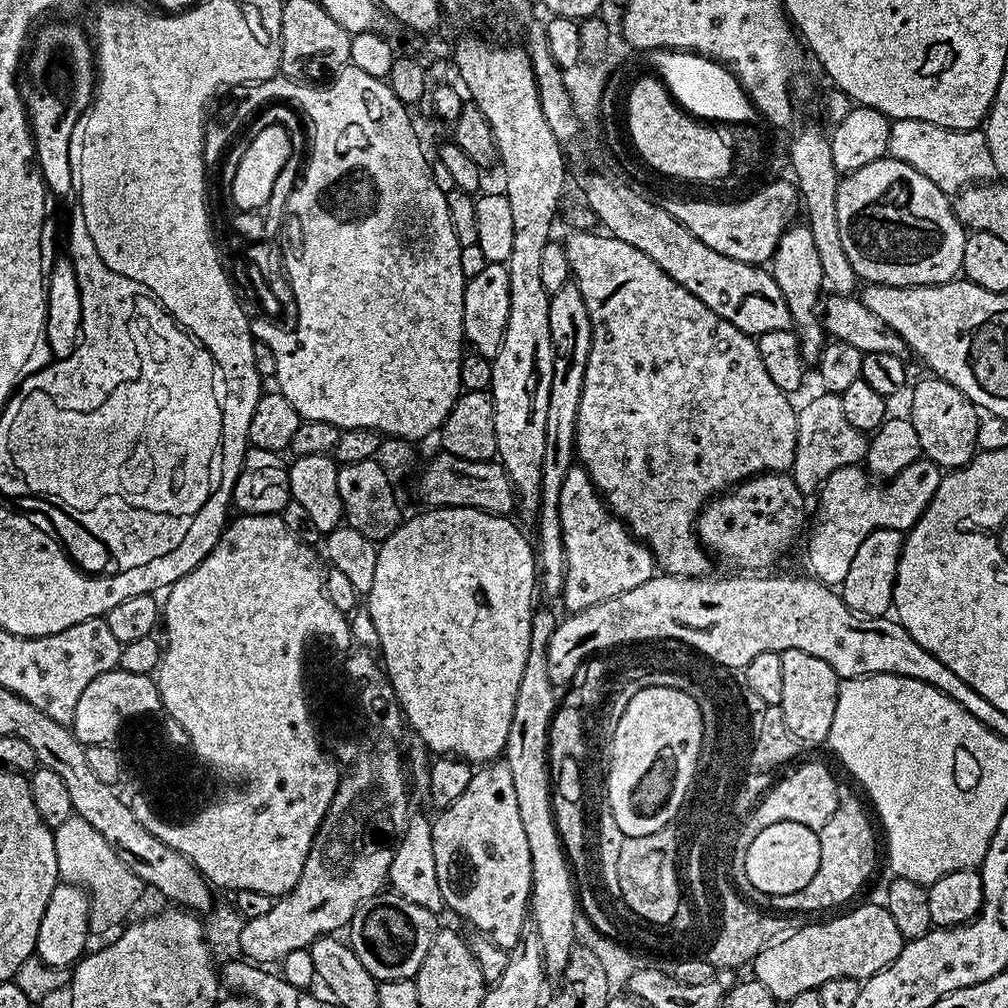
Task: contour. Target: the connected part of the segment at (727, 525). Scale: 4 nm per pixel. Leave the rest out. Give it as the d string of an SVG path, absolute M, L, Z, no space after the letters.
M765 472L735 485L734 490L711 499L696 518L696 539L704 545L705 552L716 556L732 570L766 570L775 560L780 560L792 548L796 539L801 539L806 528L806 498L793 482L791 475L782 472Z

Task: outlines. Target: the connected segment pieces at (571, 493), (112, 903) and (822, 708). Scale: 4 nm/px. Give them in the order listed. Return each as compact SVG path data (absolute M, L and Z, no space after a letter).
M573 466L566 474L562 481L562 494L558 494L558 518L562 524L564 547L564 589L561 590L559 599L564 600L565 613L581 612L610 598L618 598L618 594L626 594L626 590L634 590L634 586L642 586L642 582L657 575L658 569L652 551L632 535L623 520L612 513L605 504L603 495L592 485L586 469Z
M74 814L66 822L62 822L61 826L53 831L53 836L55 838L55 858L58 862L61 879L67 884L83 888L89 895L89 933L96 936L96 934L106 934L118 925L121 927L130 918L128 916L139 902L143 892L146 892L146 886L142 880L134 875L130 868L118 858L113 847L106 842L106 838L102 837L102 834L81 816Z
M786 650L780 653L780 657L782 658L782 702L779 705L786 718L786 726L793 738L801 745L823 745L830 734L830 722L834 722L834 706L838 706L841 681L834 674L834 670L830 670L830 666L822 662L822 658L814 658L814 654L806 654L806 650Z

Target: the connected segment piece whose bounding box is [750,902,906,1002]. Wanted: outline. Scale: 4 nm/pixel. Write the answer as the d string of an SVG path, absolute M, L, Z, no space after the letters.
M867 902L861 904L861 908L825 924L805 923L796 932L789 932L766 946L752 961L751 975L774 994L777 1002L787 1002L798 998L798 994L806 994L806 990L818 990L830 978L854 978L863 982L878 974L898 958L906 941L898 934L898 925L885 908Z

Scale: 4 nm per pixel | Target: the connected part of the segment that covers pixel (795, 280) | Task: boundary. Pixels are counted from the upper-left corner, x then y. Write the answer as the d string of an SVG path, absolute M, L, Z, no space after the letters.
M796 222L785 230L772 255L770 271L774 282L778 282L778 290L782 290L782 298L786 298L786 306L790 308L792 328L800 342L802 358L806 362L819 361L820 351L826 343L822 323L822 291L820 292L825 283L822 262L818 259L818 250L814 246L814 234L810 234L807 223Z

